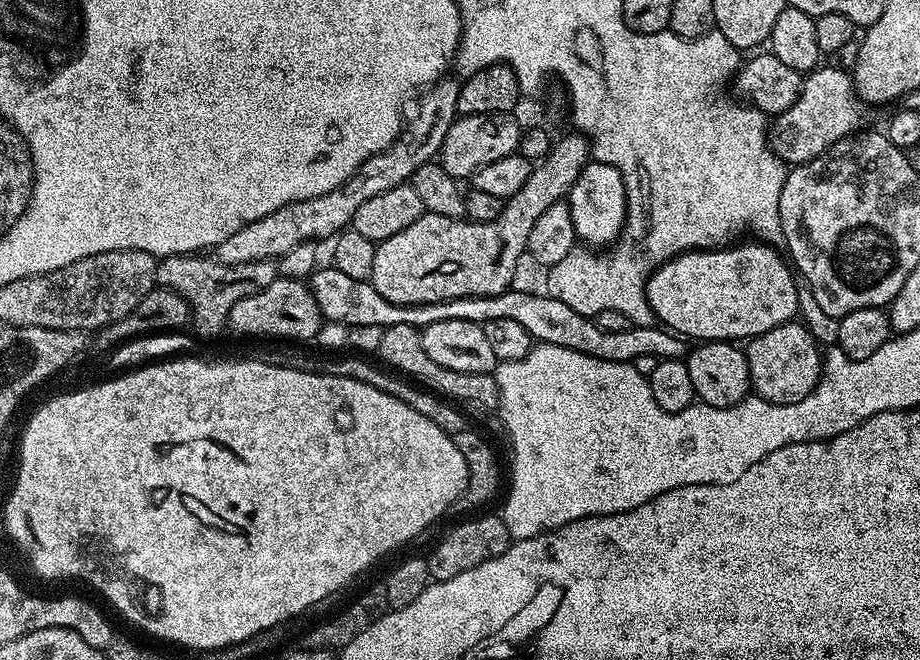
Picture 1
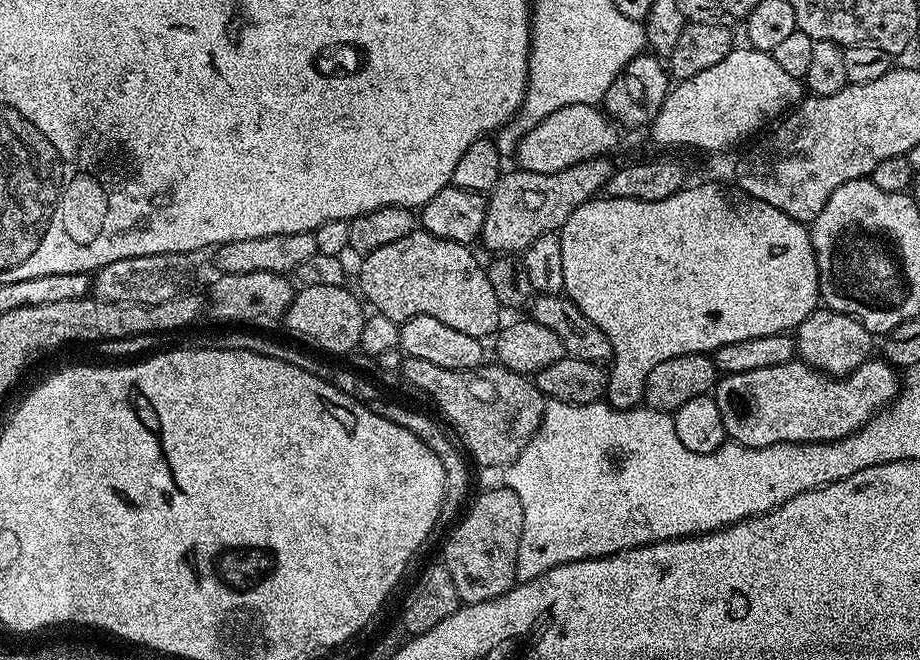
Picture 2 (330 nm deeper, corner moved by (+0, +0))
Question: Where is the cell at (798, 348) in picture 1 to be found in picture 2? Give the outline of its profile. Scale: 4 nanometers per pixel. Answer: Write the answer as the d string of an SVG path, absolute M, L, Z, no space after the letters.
M827 306L817 307L816 311L810 313L794 329L794 339L796 356L817 372L825 372L827 376L848 376L874 356L873 333L868 332L866 326L862 326L862 322Z

